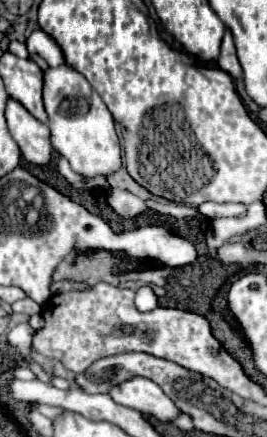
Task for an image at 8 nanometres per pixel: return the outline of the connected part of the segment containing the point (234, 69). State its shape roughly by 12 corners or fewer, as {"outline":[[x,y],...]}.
{"outline":[[227,29],[217,65],[233,79],[241,77],[233,35]]}

